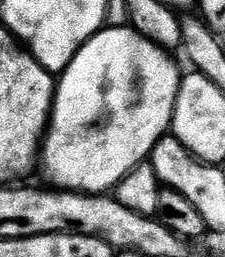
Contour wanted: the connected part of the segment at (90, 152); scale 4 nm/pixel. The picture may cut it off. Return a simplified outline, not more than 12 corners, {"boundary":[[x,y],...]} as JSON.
{"boundary":[[104,27],[57,81],[41,165],[106,194],[168,136],[181,72]]}

